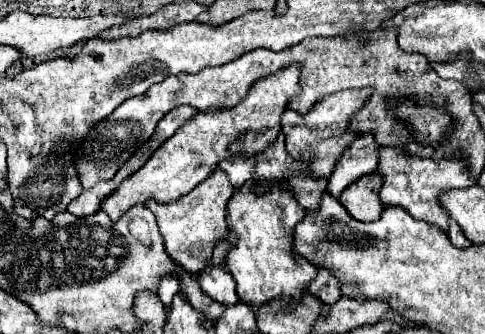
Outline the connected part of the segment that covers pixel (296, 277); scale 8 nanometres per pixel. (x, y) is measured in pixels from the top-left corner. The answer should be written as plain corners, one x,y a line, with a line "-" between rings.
257,180
245,182
237,188
227,206
227,224
229,230
237,234
237,242
231,244
227,252
227,268
237,282
237,294
245,304
255,308
267,304
277,296
289,296
291,304
301,300
305,294
305,284
313,278
317,268
293,254
293,230
305,218
305,210
297,202
295,194
279,184
273,184
271,192
259,194
253,192

